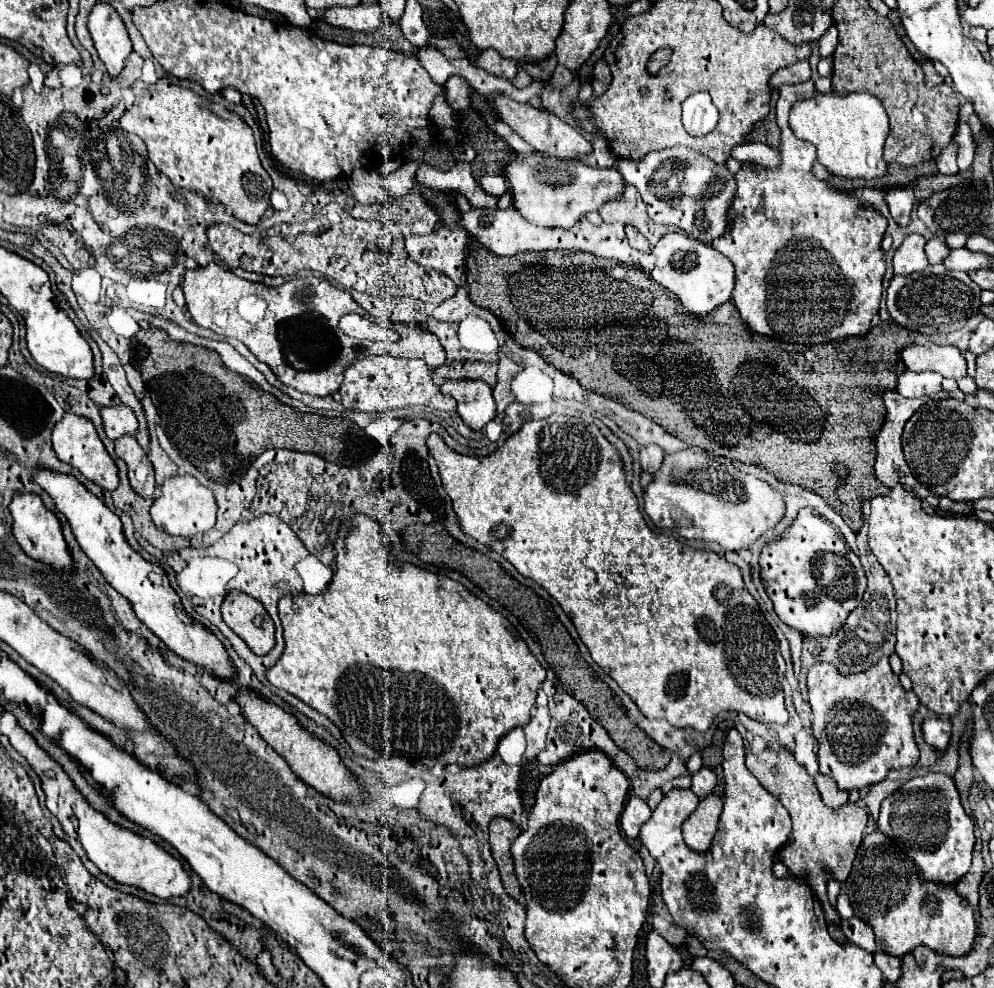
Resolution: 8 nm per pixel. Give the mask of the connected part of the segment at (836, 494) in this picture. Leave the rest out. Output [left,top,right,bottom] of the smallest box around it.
[466,245,916,531]

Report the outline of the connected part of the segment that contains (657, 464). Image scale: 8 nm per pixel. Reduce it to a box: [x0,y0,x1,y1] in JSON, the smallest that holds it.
[640,445,664,473]

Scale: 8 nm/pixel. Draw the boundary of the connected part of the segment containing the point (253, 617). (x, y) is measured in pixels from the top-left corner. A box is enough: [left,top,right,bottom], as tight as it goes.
[222,591,274,655]

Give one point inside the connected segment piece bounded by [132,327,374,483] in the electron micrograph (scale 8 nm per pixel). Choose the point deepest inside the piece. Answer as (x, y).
(218, 420)

